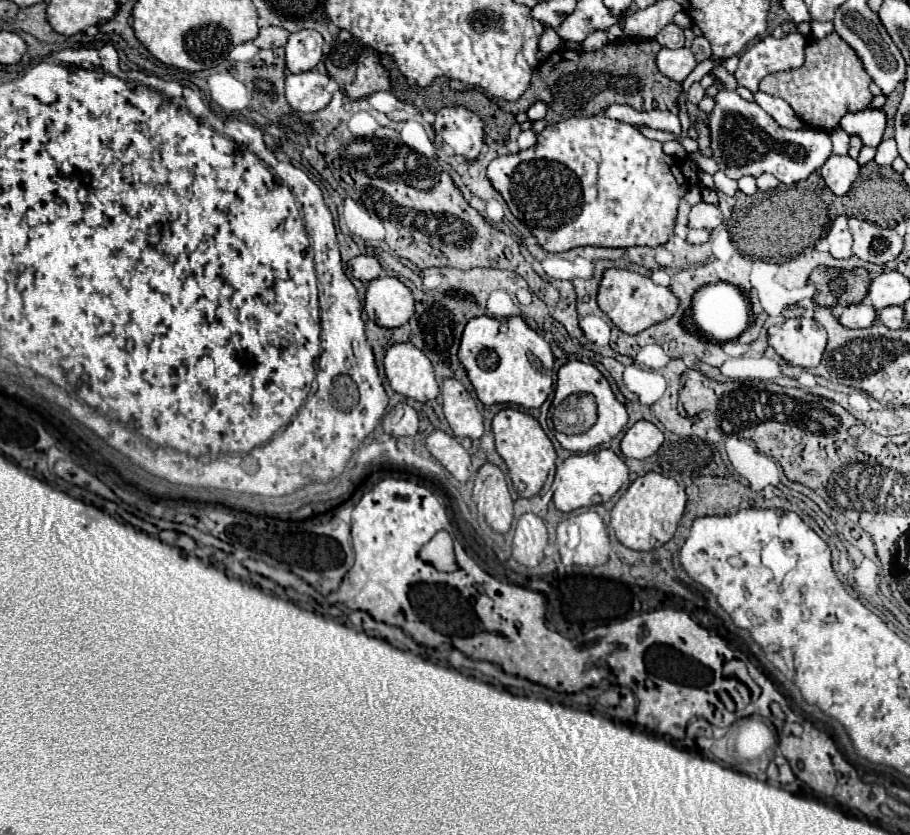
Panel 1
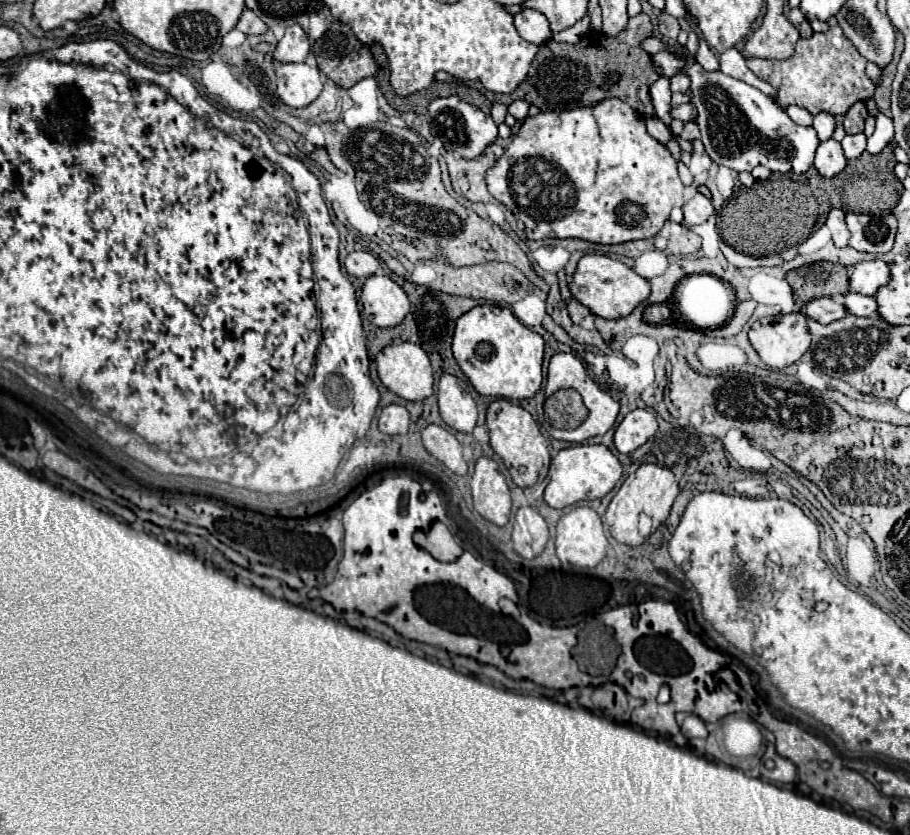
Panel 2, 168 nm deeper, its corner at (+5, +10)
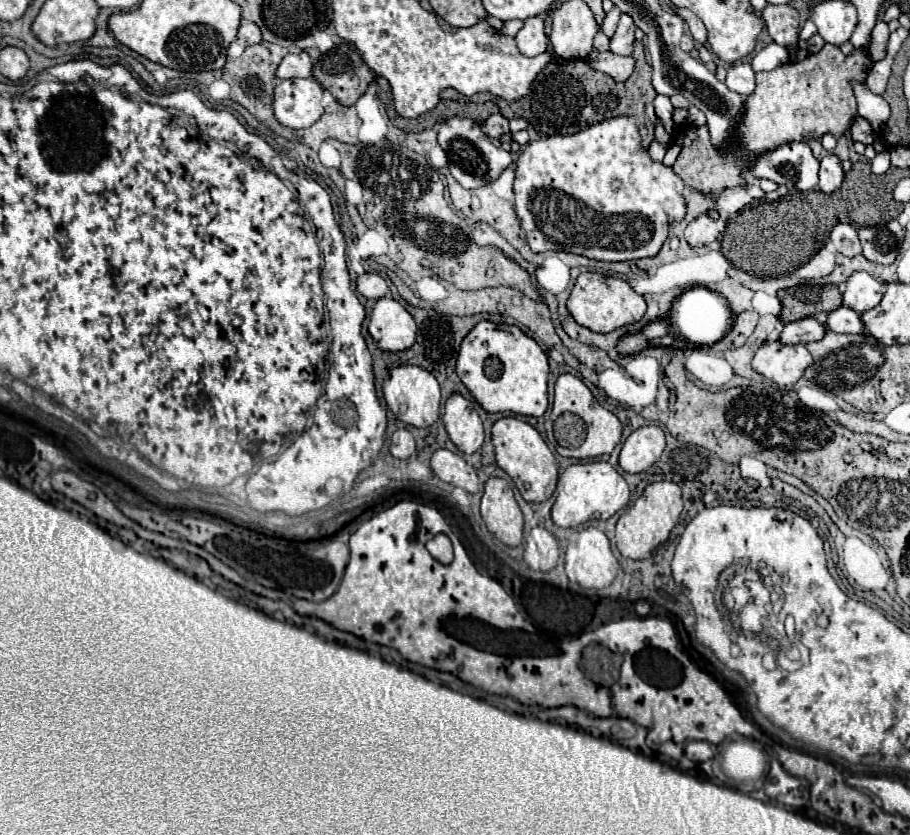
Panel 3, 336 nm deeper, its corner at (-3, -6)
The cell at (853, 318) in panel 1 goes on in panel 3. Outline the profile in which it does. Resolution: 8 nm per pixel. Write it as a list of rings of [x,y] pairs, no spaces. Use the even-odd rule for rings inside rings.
[[[803,318],[785,324],[779,334],[779,340],[781,344],[805,344],[811,340],[821,340],[825,332],[825,324],[817,318]]]

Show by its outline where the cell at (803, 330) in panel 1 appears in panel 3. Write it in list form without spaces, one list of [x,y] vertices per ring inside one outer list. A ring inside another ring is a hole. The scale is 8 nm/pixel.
[[[777,340],[771,344],[763,344],[753,358],[753,370],[775,382],[777,386],[795,384],[809,364],[811,356],[805,344],[785,346]]]

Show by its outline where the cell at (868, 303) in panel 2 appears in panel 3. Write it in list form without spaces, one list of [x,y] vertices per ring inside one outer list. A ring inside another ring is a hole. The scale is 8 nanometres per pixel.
[[[839,306],[837,310],[829,312],[825,320],[827,330],[835,334],[861,334],[863,332],[863,322],[857,312],[853,312],[847,306]]]

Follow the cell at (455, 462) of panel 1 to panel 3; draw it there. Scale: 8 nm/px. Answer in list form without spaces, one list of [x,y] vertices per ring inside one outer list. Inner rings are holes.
[[[443,448],[435,450],[431,456],[431,468],[443,482],[459,486],[469,494],[477,494],[479,490],[477,474],[459,454],[453,454]]]

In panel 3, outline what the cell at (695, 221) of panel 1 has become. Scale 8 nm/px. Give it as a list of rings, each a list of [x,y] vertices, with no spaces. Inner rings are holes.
[[[703,214],[699,218],[695,218],[687,228],[685,228],[685,238],[691,246],[705,246],[711,244],[713,240],[717,240],[719,230],[717,224],[711,216]]]

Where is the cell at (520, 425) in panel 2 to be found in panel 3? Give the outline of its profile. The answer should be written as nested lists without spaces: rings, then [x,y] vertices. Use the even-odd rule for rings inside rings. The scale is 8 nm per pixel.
[[[513,416],[501,418],[493,424],[493,444],[497,466],[503,468],[511,480],[515,480],[515,486],[527,502],[545,502],[551,498],[557,484],[557,462],[533,426]]]

